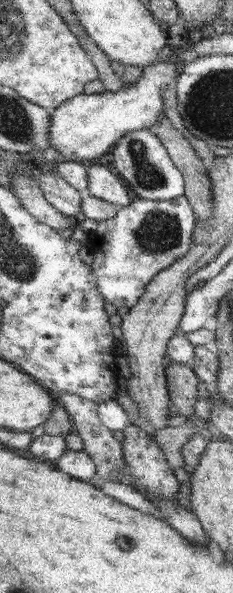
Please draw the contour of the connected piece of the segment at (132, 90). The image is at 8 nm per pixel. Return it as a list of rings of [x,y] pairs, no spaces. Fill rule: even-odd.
[[[189,42],[165,62],[147,65],[144,68],[144,75],[123,90],[105,91],[103,94],[85,92],[64,102],[51,114],[51,147],[56,148],[67,161],[95,160],[95,158],[103,156],[105,152],[111,152],[113,146],[117,145],[126,134],[148,129],[155,123],[160,123],[160,116],[163,114],[161,89],[165,88],[167,84],[176,82],[187,58],[191,59],[188,53],[192,52],[192,46],[195,43]]]

